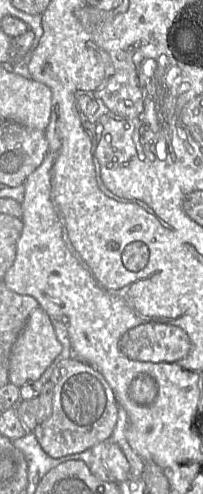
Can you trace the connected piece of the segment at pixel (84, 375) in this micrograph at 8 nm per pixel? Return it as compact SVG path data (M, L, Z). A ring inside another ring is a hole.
M73 356L58 364L50 381L54 386L52 414L32 431L44 452L52 458L61 458L91 449L97 443L109 442L117 422L118 403L103 375L91 365Z

